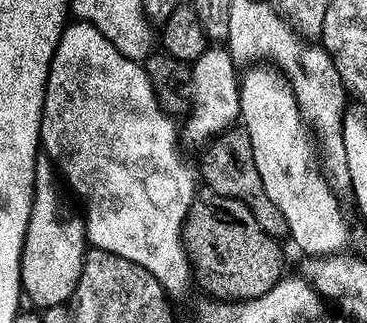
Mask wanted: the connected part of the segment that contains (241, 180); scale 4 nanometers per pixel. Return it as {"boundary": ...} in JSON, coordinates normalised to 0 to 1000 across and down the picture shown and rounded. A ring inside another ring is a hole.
{"boundary":[[[619,402],[559,449],[553,471],[561,474],[550,483],[545,545],[548,554],[550,545],[561,554],[559,579],[602,607],[638,607],[646,619],[670,622],[692,653],[692,672],[725,703],[725,721],[749,737],[766,734],[774,718],[768,675],[714,598],[714,570],[703,557],[703,526],[692,511],[692,477],[681,461],[681,430],[670,424],[668,406]]]}

